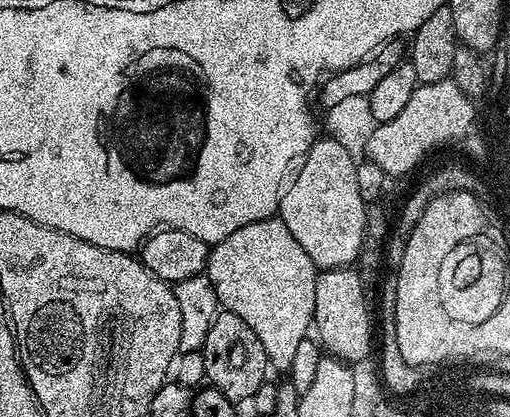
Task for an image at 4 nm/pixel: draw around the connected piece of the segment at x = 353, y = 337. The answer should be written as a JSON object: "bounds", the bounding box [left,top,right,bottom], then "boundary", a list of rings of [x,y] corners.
{"bounds":[314,267,371,365],"boundary":[[[329,267],[320,270],[315,280],[314,334],[328,356],[356,365],[371,351],[371,311],[367,308],[369,293],[363,287],[359,272],[351,267]]]}

